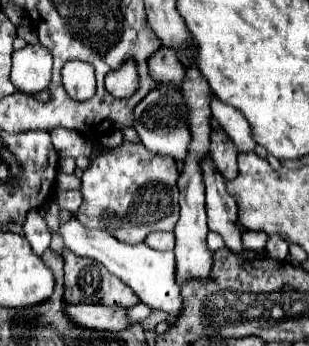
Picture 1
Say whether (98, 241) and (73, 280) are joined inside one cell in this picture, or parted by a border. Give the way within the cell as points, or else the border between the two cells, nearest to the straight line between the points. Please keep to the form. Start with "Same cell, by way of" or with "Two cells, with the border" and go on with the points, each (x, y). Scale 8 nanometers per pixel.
Two cells, with the border (66, 248), (73, 251), (78, 257), (90, 258), (95, 262), (101, 263), (103, 268), (119, 277), (132, 291)

